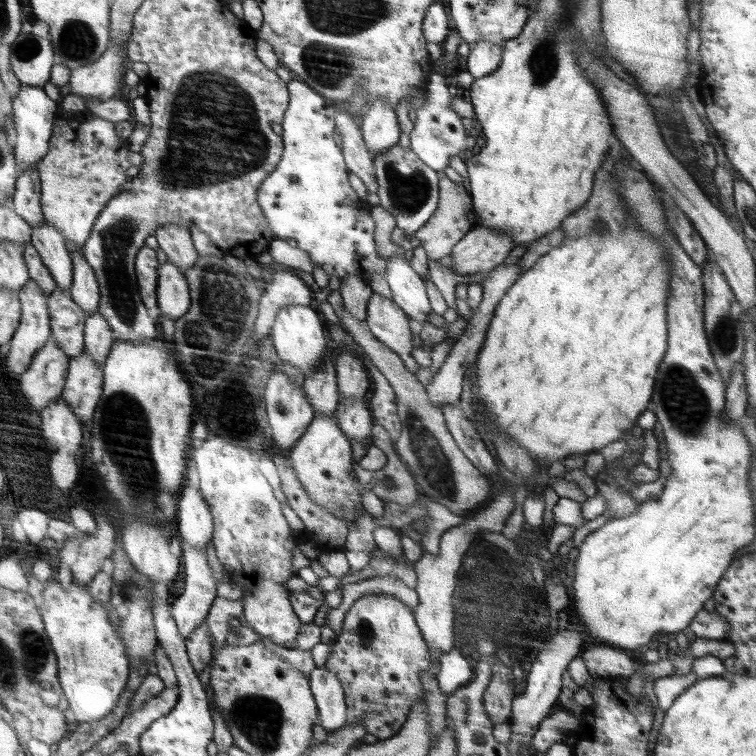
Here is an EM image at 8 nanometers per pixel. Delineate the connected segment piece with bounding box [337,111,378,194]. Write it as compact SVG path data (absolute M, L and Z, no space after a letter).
M345 111L337 114L337 127L342 136L342 150L350 171L364 182L367 192L376 194L378 183L372 155L364 143L359 121L352 119Z

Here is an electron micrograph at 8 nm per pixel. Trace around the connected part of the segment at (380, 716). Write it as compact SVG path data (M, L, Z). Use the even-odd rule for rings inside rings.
M374 592L354 602L345 614L342 633L330 643L332 652L325 662L326 669L339 676L350 712L356 715L356 720L365 722L366 733L374 734L379 741L385 741L400 733L408 722L413 703L424 695L424 684L420 680L420 674L422 671L432 670L434 665L430 662L430 650L424 644L421 629L416 626L416 621L412 610L398 598Z

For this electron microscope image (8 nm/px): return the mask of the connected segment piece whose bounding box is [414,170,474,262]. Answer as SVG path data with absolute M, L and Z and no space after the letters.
M438 170L437 175L439 192L437 212L423 228L420 228L414 234L414 238L417 238L422 248L424 248L427 261L440 262L441 258L450 255L452 248L474 227L468 222L469 211L473 209L469 191L466 190L464 184L460 186L454 184L452 179L444 174L443 170Z

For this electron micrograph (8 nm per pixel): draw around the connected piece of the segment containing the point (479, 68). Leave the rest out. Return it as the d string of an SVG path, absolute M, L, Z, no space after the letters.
M480 40L471 47L467 57L467 71L474 78L480 78L500 66L503 45L494 42Z

